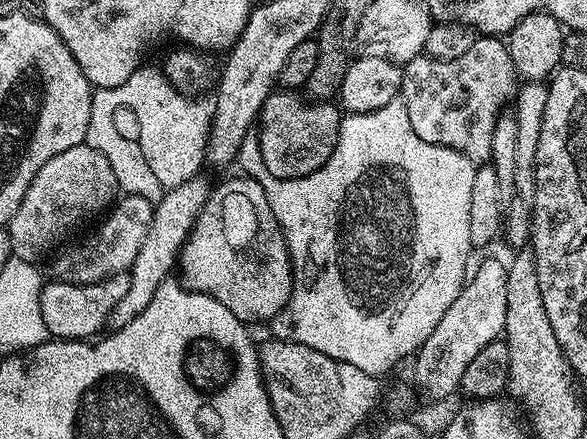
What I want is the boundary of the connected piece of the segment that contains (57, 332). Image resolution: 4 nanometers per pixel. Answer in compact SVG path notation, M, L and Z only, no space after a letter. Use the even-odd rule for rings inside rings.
M109 275L100 283L83 285L59 281L45 282L40 289L40 304L42 305L42 321L46 321L49 336L58 339L91 340L97 333L105 330L103 329L104 322L105 325L109 322L112 310L126 293L127 287L127 278L120 275Z

